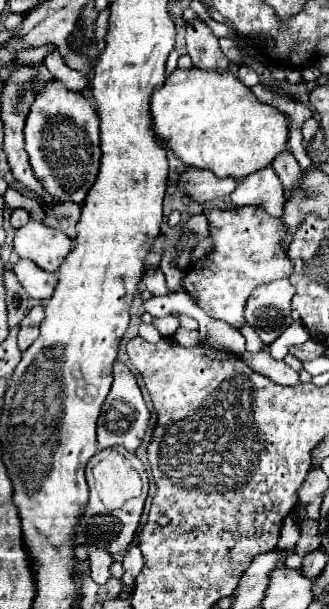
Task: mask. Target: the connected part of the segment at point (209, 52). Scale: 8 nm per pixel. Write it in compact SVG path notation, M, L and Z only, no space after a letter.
M195 20L187 26L187 52L193 60L193 66L201 70L223 74L229 68L229 60L223 56L217 38L201 20Z

